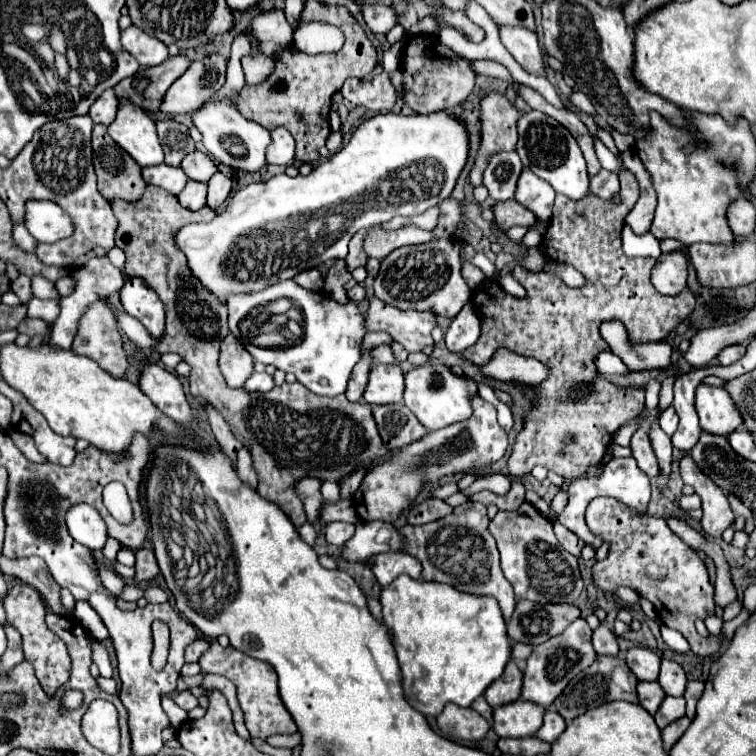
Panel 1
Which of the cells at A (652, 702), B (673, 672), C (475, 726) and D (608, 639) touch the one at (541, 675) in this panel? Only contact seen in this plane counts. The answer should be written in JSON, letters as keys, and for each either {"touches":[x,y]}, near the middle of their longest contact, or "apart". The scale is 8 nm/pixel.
{"A":"apart","B":"apart","C":"apart","D":{"touches":[592,644]}}

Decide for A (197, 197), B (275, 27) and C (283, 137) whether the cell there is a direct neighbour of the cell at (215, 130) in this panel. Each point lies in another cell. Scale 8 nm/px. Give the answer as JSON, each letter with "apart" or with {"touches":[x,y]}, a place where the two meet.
{"A":"apart","B":{"touches":[253,38]},"C":{"touches":[267,148]}}

